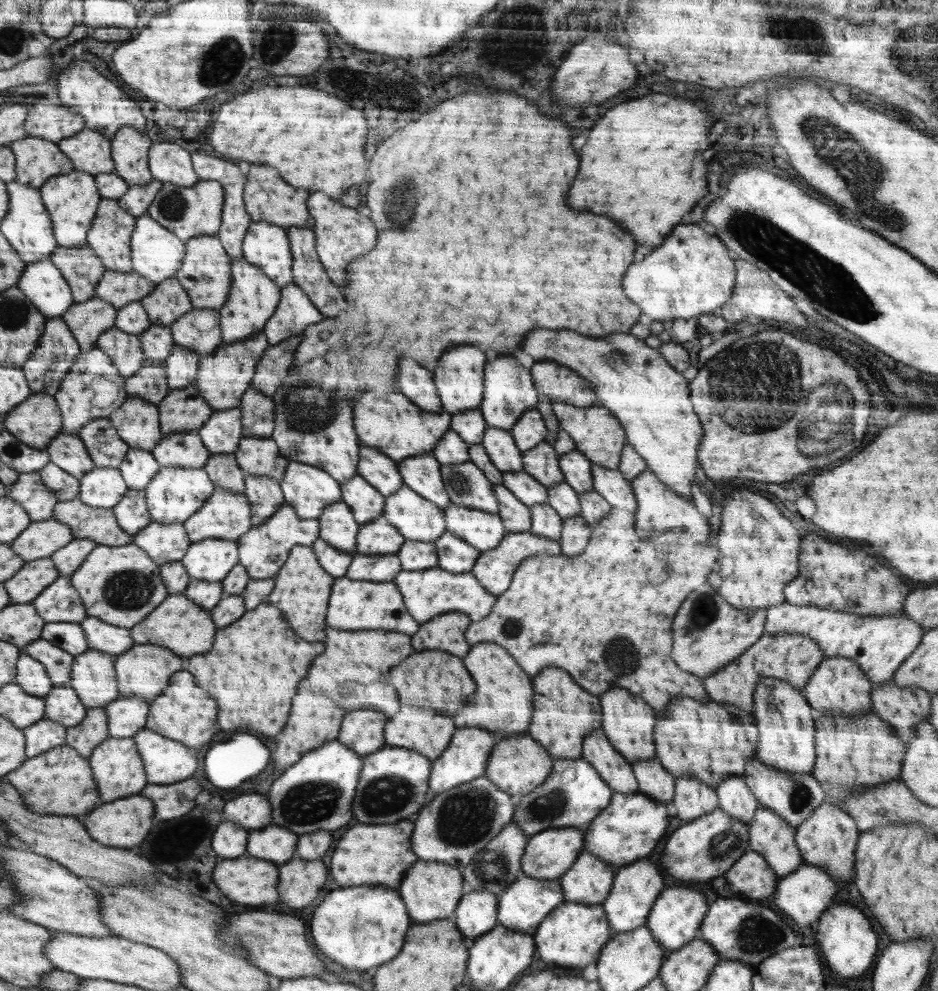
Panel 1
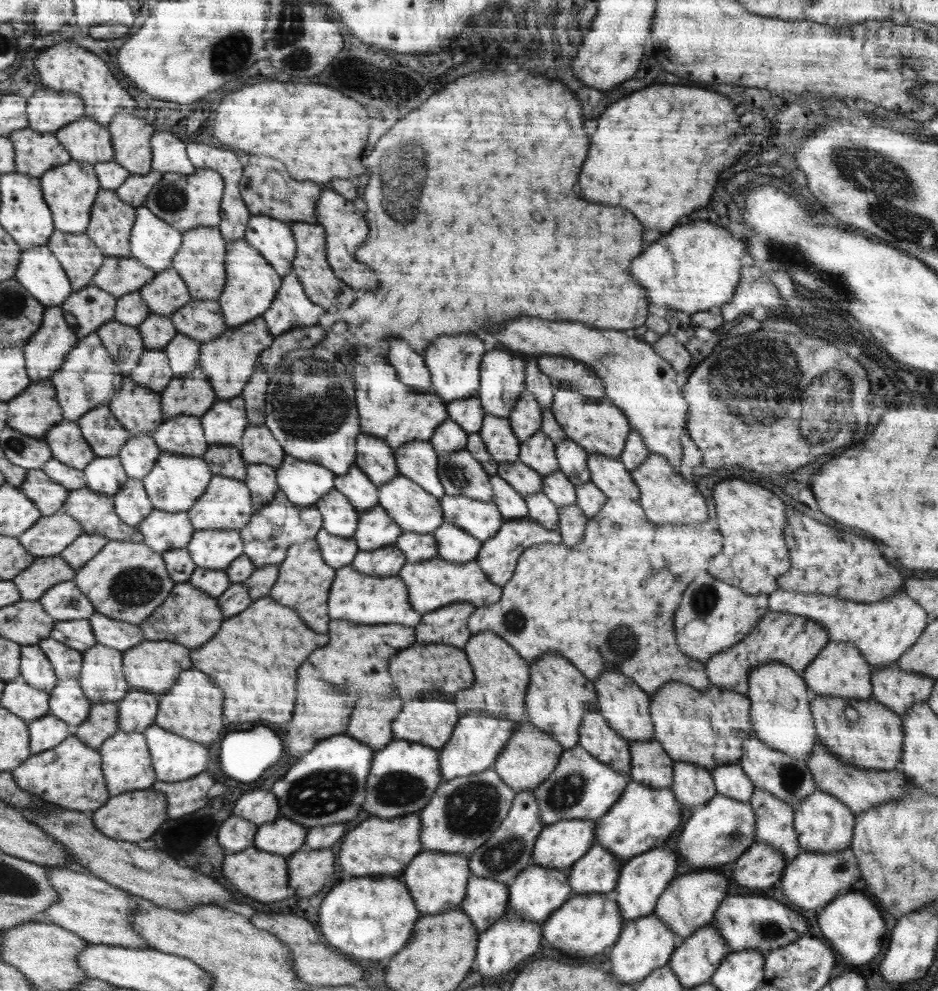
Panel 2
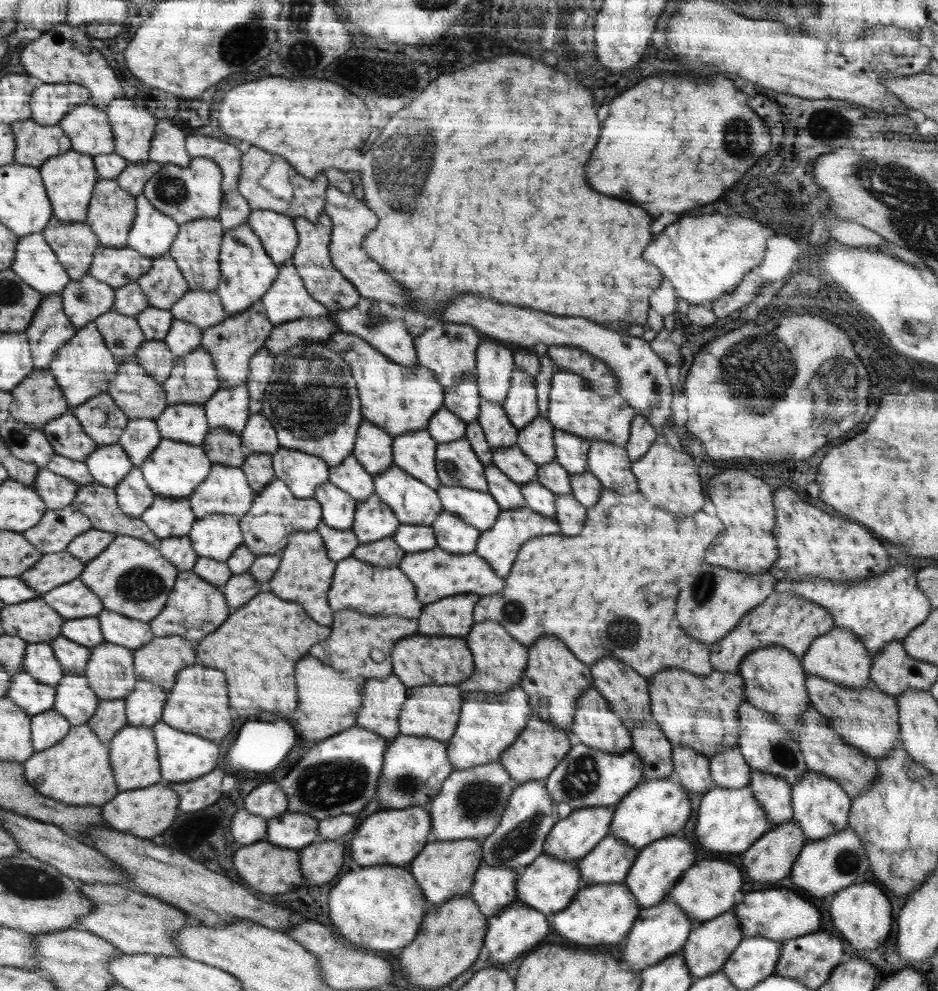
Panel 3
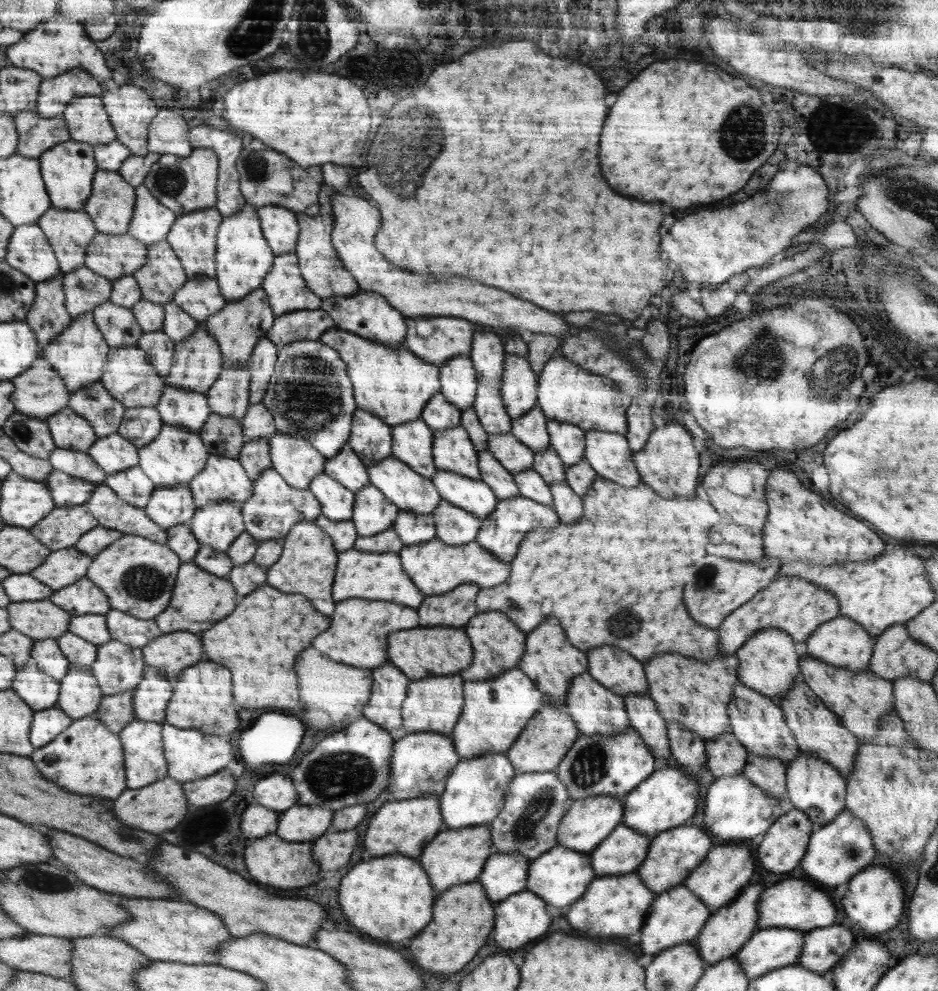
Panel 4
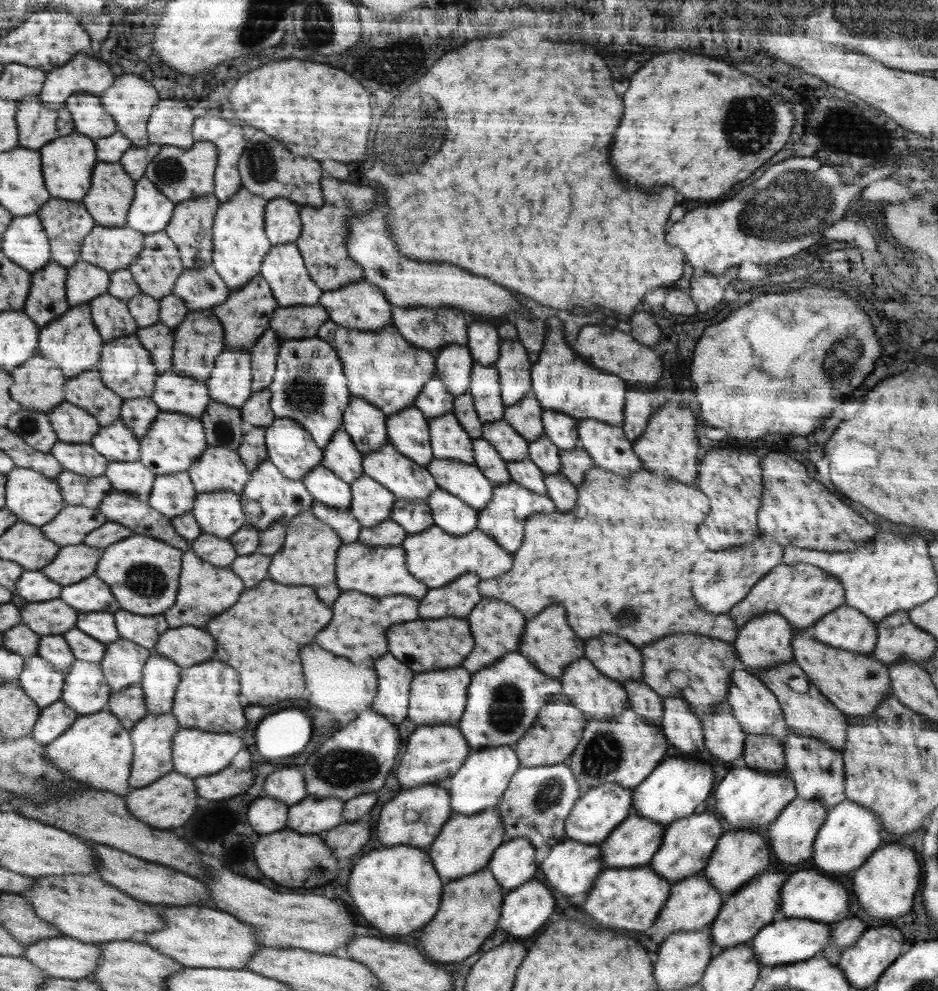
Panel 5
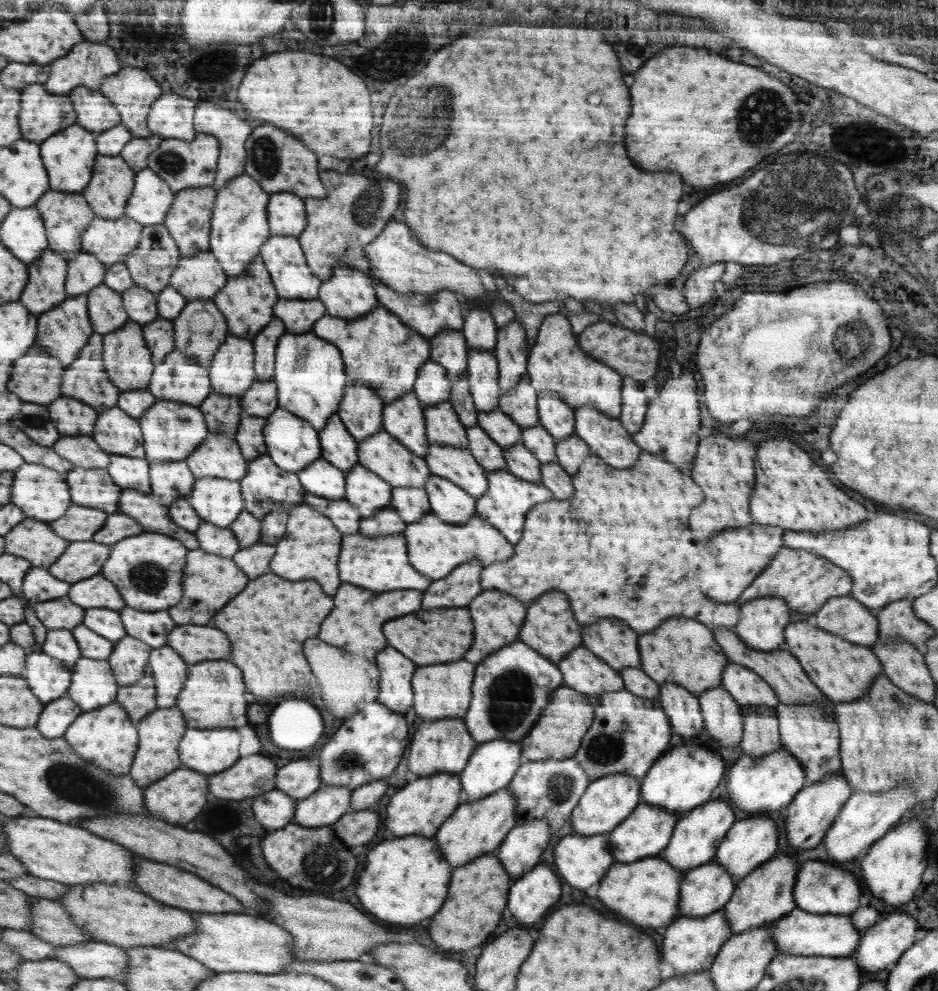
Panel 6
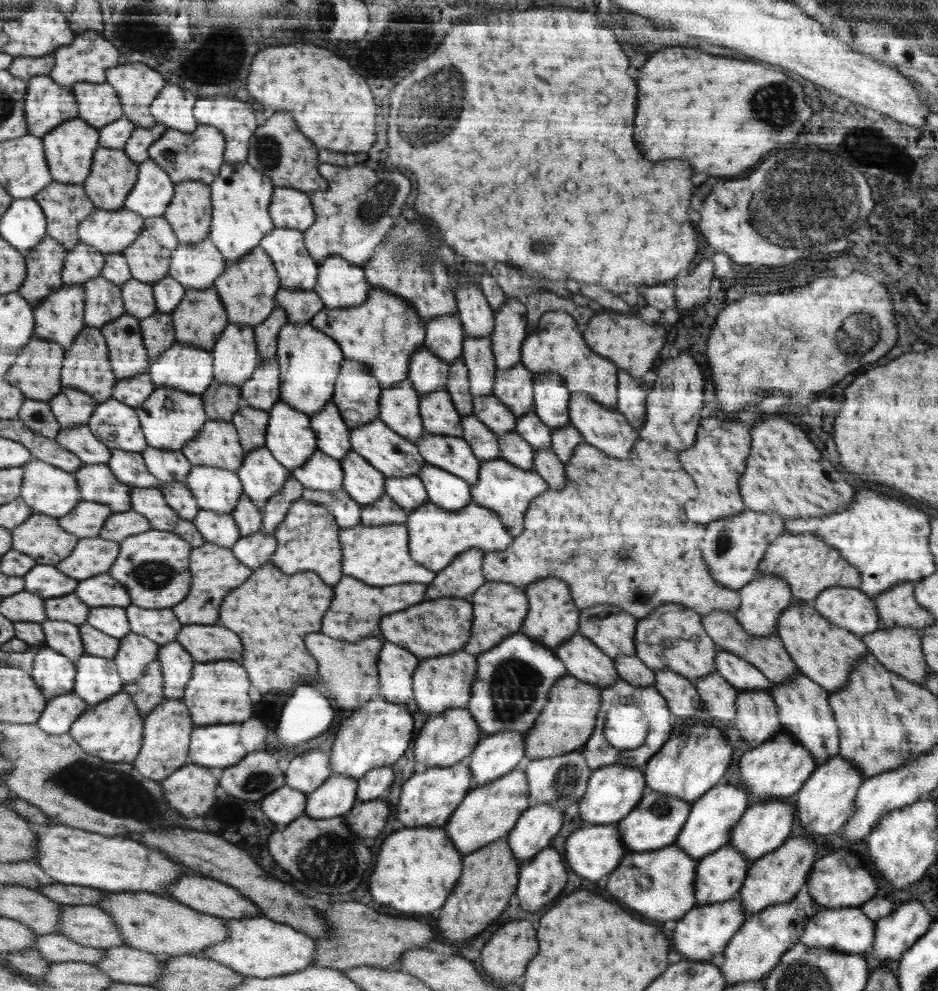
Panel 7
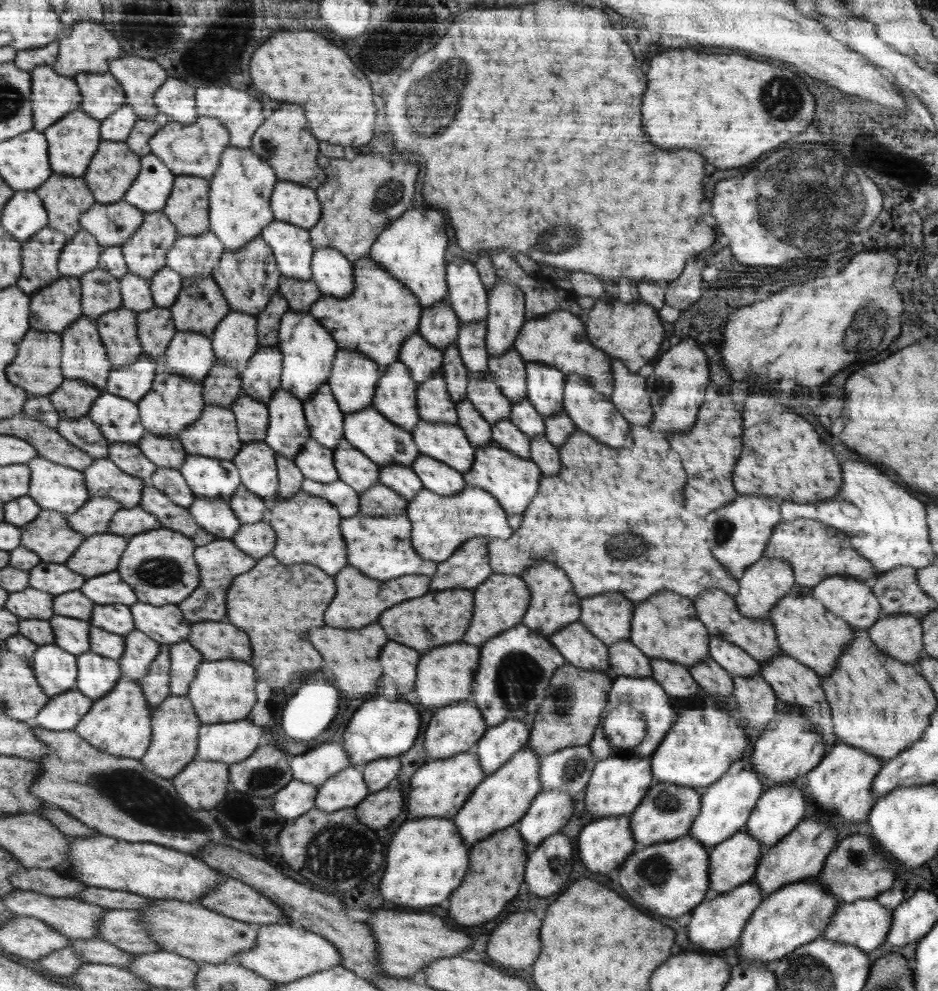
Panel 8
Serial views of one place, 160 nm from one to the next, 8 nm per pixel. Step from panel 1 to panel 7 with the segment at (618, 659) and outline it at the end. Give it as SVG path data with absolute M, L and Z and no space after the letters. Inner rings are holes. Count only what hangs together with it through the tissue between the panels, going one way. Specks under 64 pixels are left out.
M638 440L632 452L636 458L620 460L608 458L586 442L575 446L565 464L566 486L539 494L524 518L528 530L516 537L516 544L483 558L486 580L524 588L540 578L562 578L572 586L580 612L596 604L616 605L638 620L664 602L687 606L700 616L720 611L734 614L741 603L738 591L713 581L700 552L704 526L692 524L684 516L684 504L694 498L694 482L682 470L676 452L644 440ZM538 520L544 528L538 528ZM536 534L546 540L536 540ZM570 560L582 564L570 566ZM584 562L592 564L584 566Z

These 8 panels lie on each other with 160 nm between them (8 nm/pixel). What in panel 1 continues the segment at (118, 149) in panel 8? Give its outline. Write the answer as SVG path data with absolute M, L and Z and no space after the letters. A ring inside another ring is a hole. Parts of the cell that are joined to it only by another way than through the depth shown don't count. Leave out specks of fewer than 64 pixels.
M102 199L100 218L96 218L96 226L91 226L92 234L87 234L86 244L96 251L106 269L121 273L132 272L130 239L135 230L135 222L135 216L124 211L117 200Z

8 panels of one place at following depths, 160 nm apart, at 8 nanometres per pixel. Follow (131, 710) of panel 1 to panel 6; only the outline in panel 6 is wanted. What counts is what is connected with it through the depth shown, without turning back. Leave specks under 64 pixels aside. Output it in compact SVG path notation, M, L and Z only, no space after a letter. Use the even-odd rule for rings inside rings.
M164 645L152 649L148 674L154 678L157 709L168 709L178 704L178 697L186 681L186 664L179 651Z

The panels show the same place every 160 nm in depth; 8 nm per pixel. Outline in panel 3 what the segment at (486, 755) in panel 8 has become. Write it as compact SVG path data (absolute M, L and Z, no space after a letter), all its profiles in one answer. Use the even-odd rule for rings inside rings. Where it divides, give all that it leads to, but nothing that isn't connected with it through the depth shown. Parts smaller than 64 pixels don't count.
M500 760L478 765L470 769L458 770L443 782L438 796L427 807L434 821L430 842L462 841L463 838L482 842L490 836L501 821L513 788L518 784L511 778Z

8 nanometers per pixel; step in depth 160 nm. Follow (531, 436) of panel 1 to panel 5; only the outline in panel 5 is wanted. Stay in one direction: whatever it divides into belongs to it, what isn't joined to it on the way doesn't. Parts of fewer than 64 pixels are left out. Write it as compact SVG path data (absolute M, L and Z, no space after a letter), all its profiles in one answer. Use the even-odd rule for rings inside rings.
M519 339L506 340L502 344L500 358L494 366L502 381L502 397L506 406L518 404L530 394L530 362L526 347Z

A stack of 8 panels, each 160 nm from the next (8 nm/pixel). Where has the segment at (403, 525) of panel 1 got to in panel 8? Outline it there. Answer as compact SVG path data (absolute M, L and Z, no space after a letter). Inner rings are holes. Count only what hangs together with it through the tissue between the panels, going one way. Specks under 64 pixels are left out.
M374 405L356 413L348 413L344 418L343 434L353 447L363 451L368 458L372 459L372 462L377 463L380 467L386 465L410 467L414 460L418 458L418 455L422 454L419 447L416 446L411 431L404 430L403 427L380 414L380 411L376 410Z

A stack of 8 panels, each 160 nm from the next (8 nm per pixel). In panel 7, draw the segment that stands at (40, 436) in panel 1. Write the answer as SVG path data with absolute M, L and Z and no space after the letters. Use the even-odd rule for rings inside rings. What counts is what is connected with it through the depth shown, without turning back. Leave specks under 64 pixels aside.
M32 338L32 346L28 346L28 350L20 350L20 358L16 358L16 366L12 366L12 374L8 374L8 382L12 382L12 386L20 386L28 398L50 400L62 390L60 362L64 356L64 347L60 350L54 342Z

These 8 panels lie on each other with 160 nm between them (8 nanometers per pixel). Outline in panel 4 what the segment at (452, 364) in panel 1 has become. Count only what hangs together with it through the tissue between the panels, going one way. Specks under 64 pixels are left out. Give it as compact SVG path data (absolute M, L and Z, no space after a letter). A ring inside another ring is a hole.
M433 317L434 333L428 338L417 334L416 320L407 318L408 332L404 344L421 359L441 367L453 356L471 356L472 324L468 319Z

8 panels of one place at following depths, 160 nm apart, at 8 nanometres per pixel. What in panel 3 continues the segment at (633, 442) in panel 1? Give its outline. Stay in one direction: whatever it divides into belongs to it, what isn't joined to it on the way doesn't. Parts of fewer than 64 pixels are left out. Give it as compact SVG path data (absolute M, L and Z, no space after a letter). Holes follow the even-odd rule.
M460 296L448 310L444 310L446 322L458 322L458 324L470 324L474 326L486 338L492 340L513 342L524 348L532 350L539 342L546 346L570 345L581 348L602 362L605 362L619 386L618 394L628 401L636 413L650 422L656 429L658 439L663 441L663 426L667 424L672 404L672 392L674 388L666 375L668 364L663 361L643 338L634 338L630 335L622 335L620 332L602 328L586 318L560 318L554 314L546 314L540 310L530 308L516 308L510 304L500 304L494 300L486 300L480 296Z

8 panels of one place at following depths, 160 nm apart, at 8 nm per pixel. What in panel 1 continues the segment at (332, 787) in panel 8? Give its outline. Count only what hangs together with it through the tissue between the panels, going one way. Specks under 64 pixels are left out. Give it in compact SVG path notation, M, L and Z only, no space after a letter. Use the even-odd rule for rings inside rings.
M270 824L262 829L250 831L246 854L281 865L294 856L298 841L295 832Z

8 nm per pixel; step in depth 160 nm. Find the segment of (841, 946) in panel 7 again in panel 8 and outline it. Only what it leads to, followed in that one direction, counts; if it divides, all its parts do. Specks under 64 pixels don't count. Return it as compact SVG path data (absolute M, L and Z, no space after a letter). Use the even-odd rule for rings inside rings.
M875 898L838 904L821 938L848 943L870 953L887 940L892 911Z

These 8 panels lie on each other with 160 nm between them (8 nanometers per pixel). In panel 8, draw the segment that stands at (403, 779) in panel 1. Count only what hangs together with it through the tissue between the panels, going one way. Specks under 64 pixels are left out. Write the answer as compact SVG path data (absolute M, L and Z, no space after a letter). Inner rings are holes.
M472 700L460 701L459 703L446 706L442 710L438 710L432 716L432 724L428 724L426 732L424 732L424 750L432 756L432 758L440 759L458 756L460 752L470 751L474 744L478 745L478 740L482 740L484 735L484 717L483 713L475 706Z

